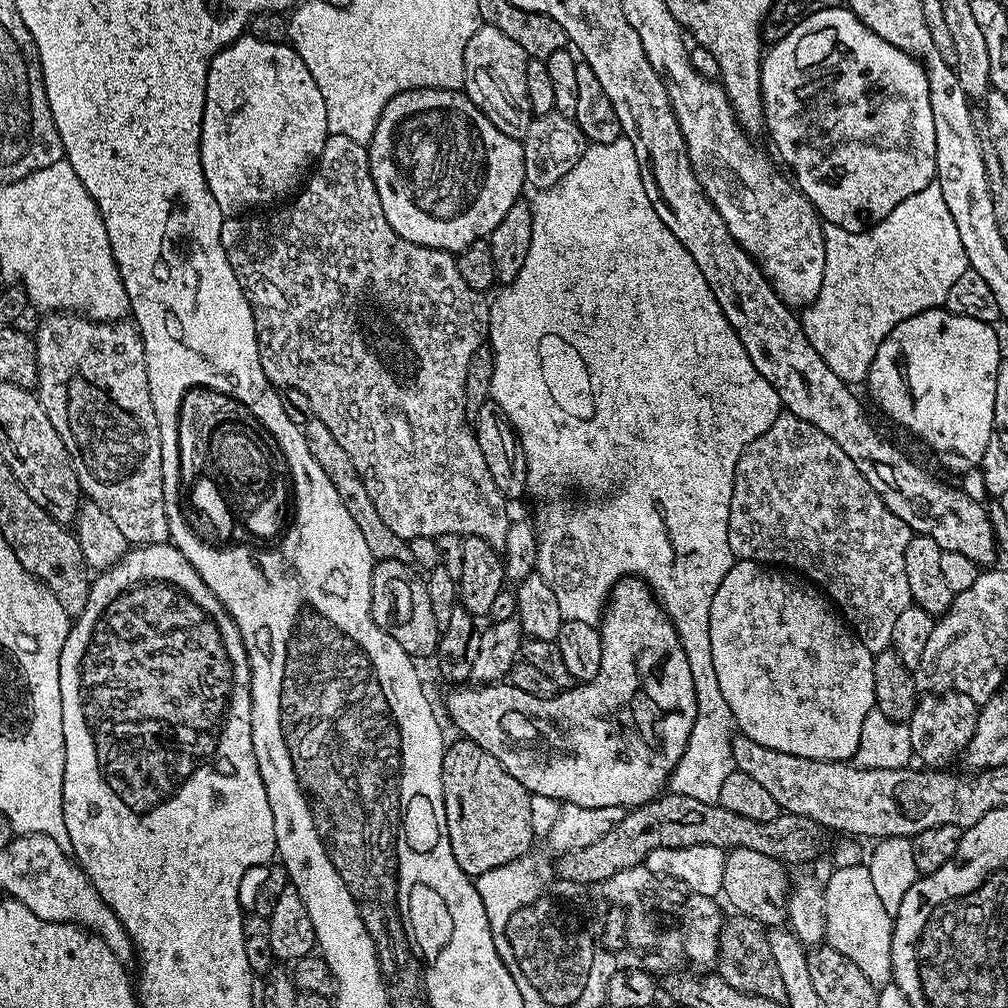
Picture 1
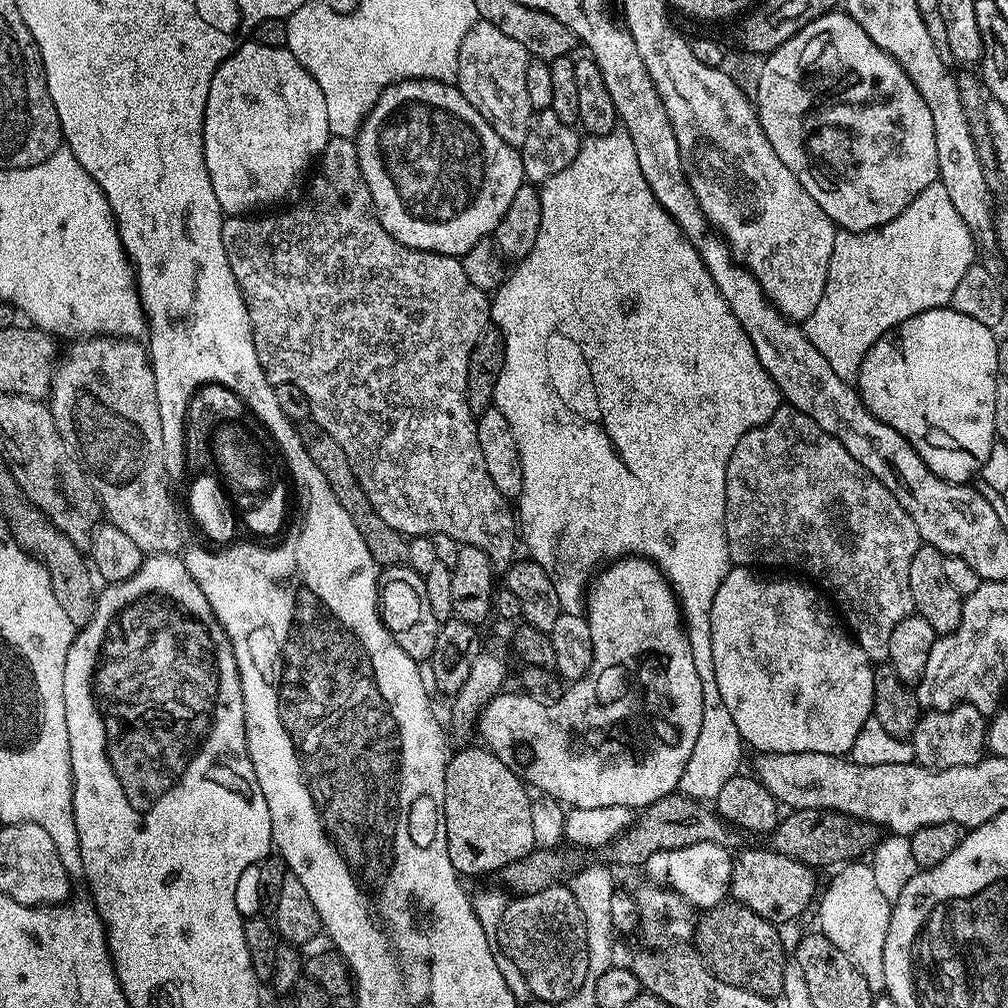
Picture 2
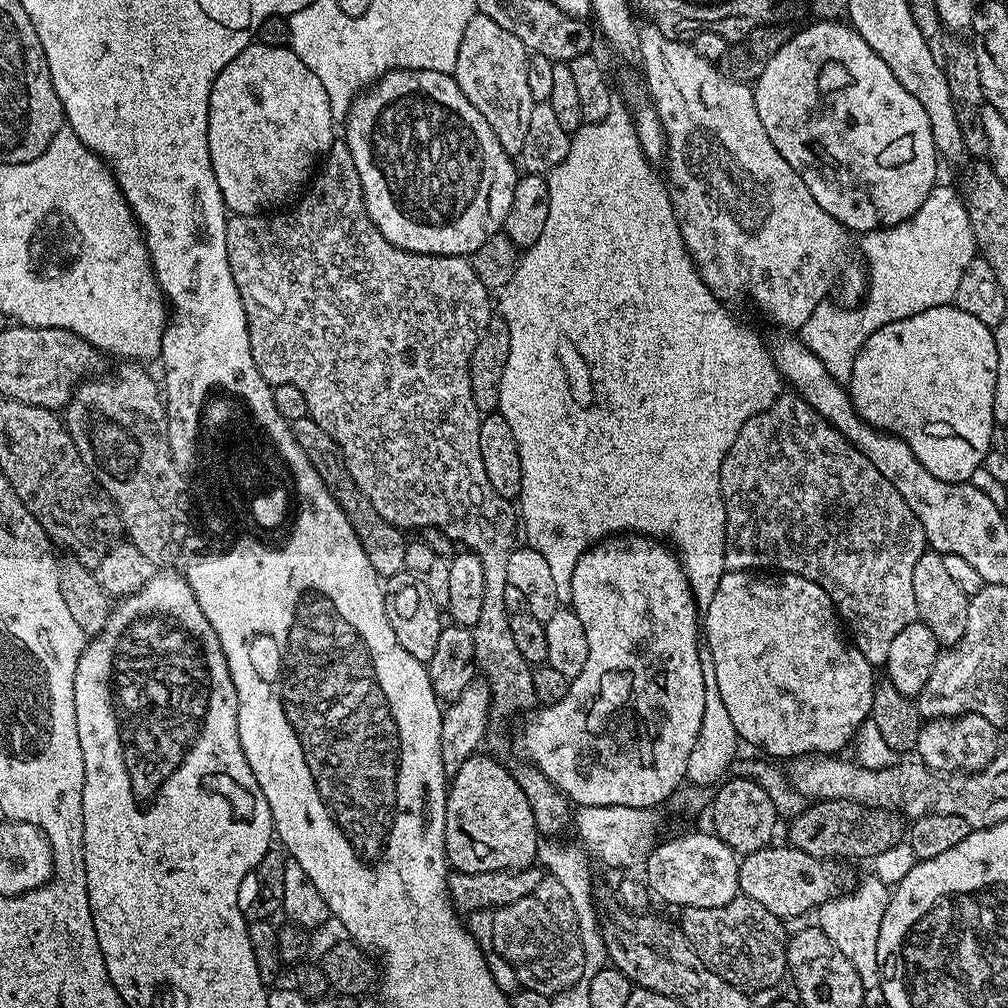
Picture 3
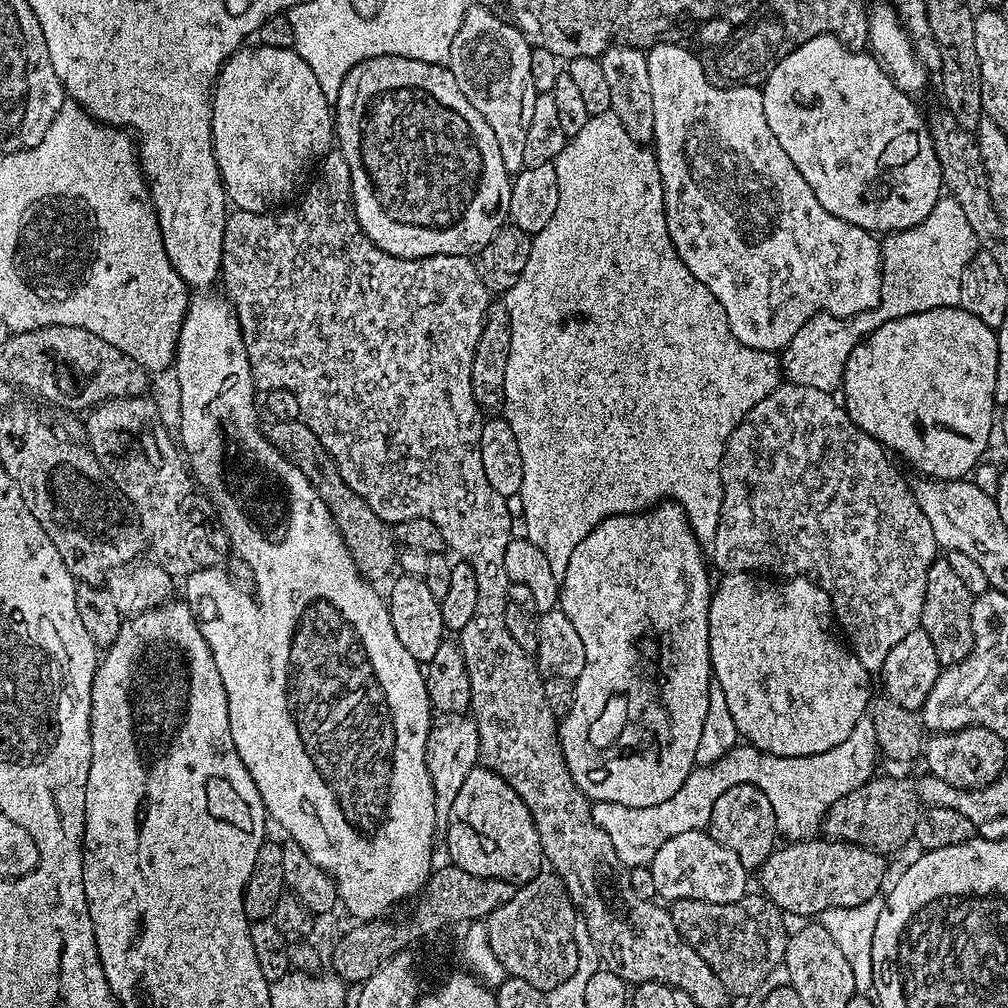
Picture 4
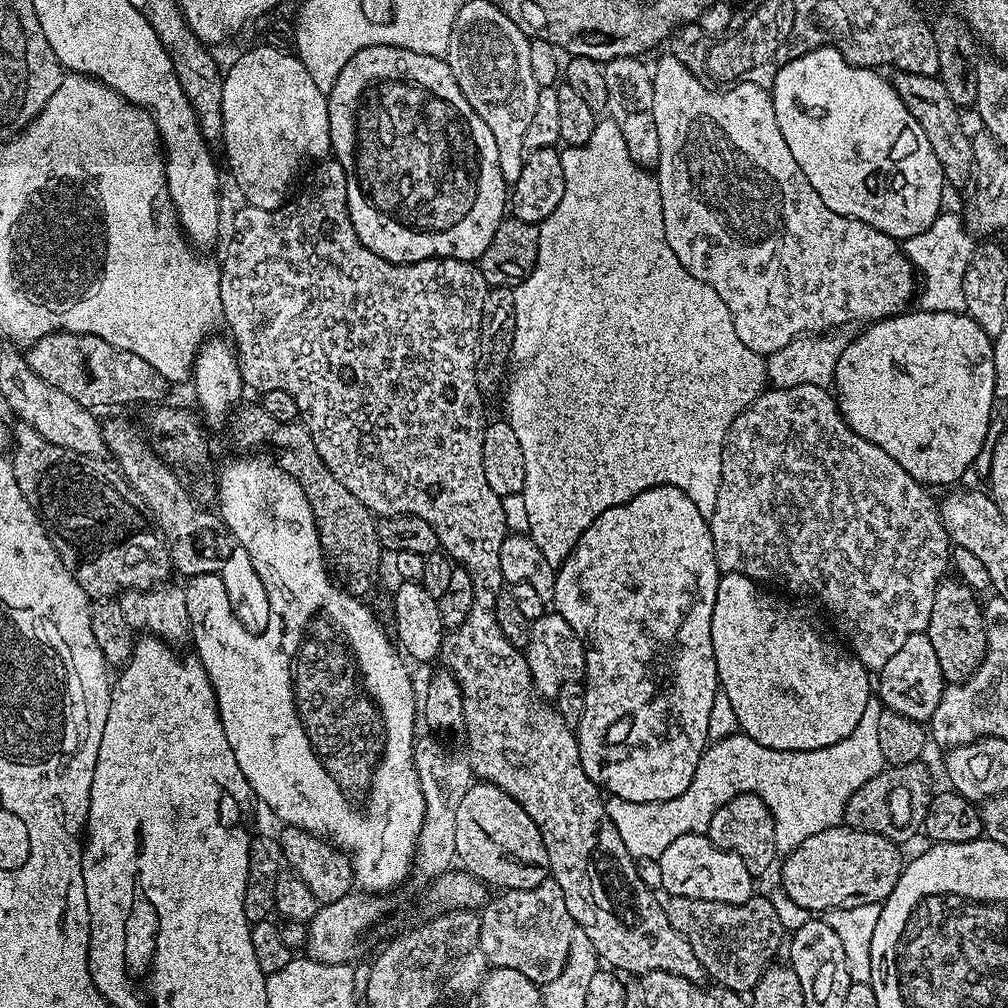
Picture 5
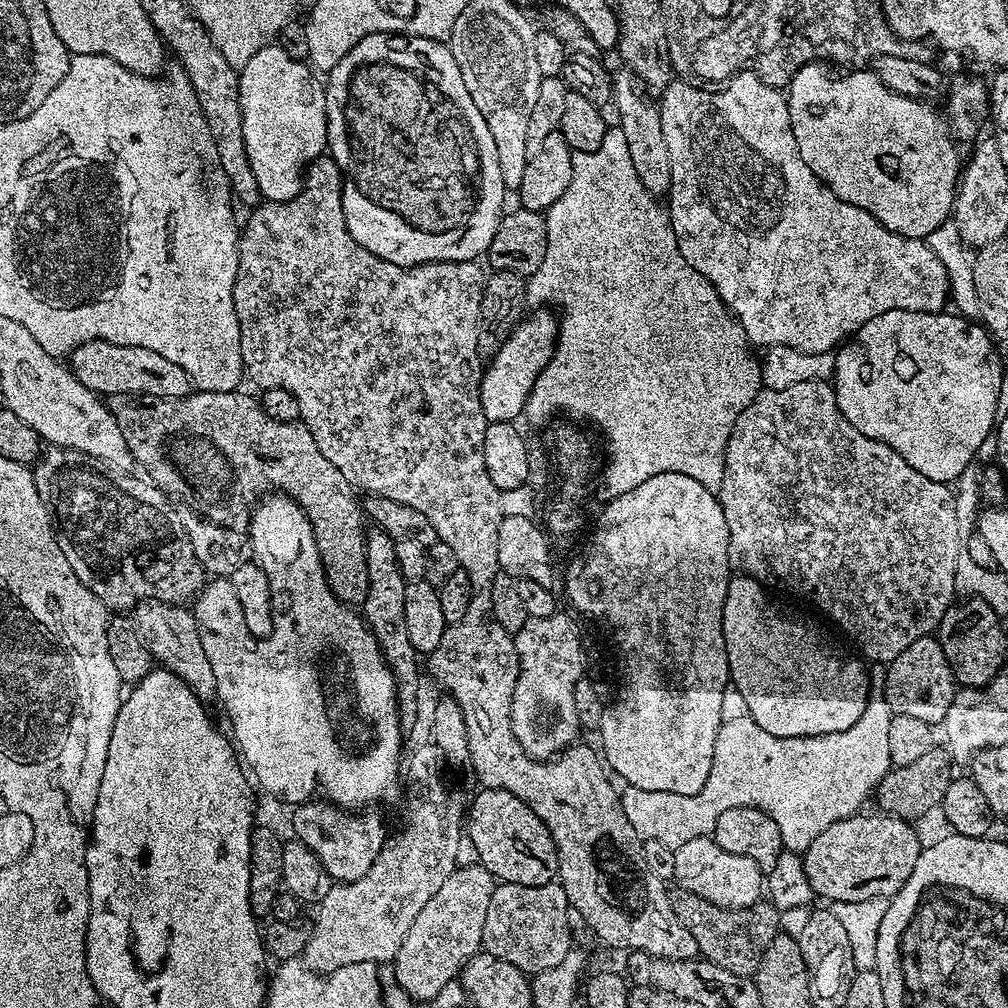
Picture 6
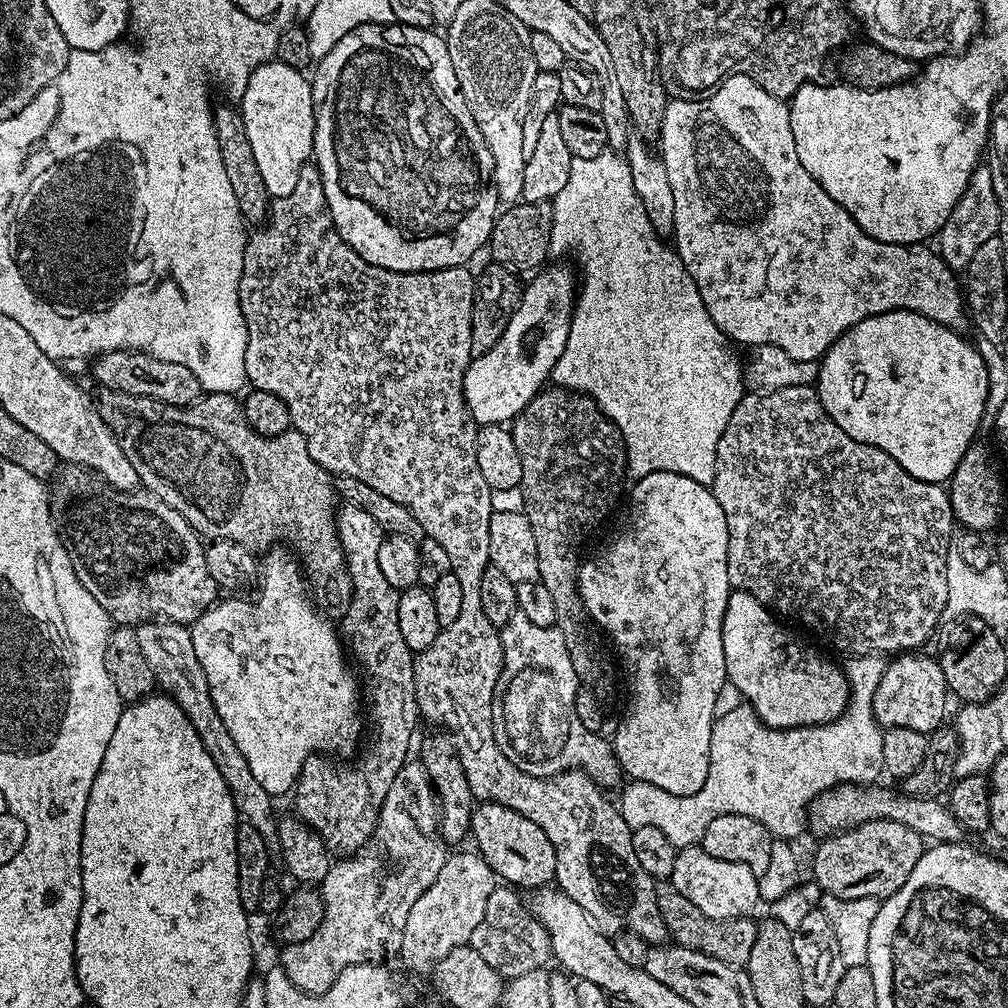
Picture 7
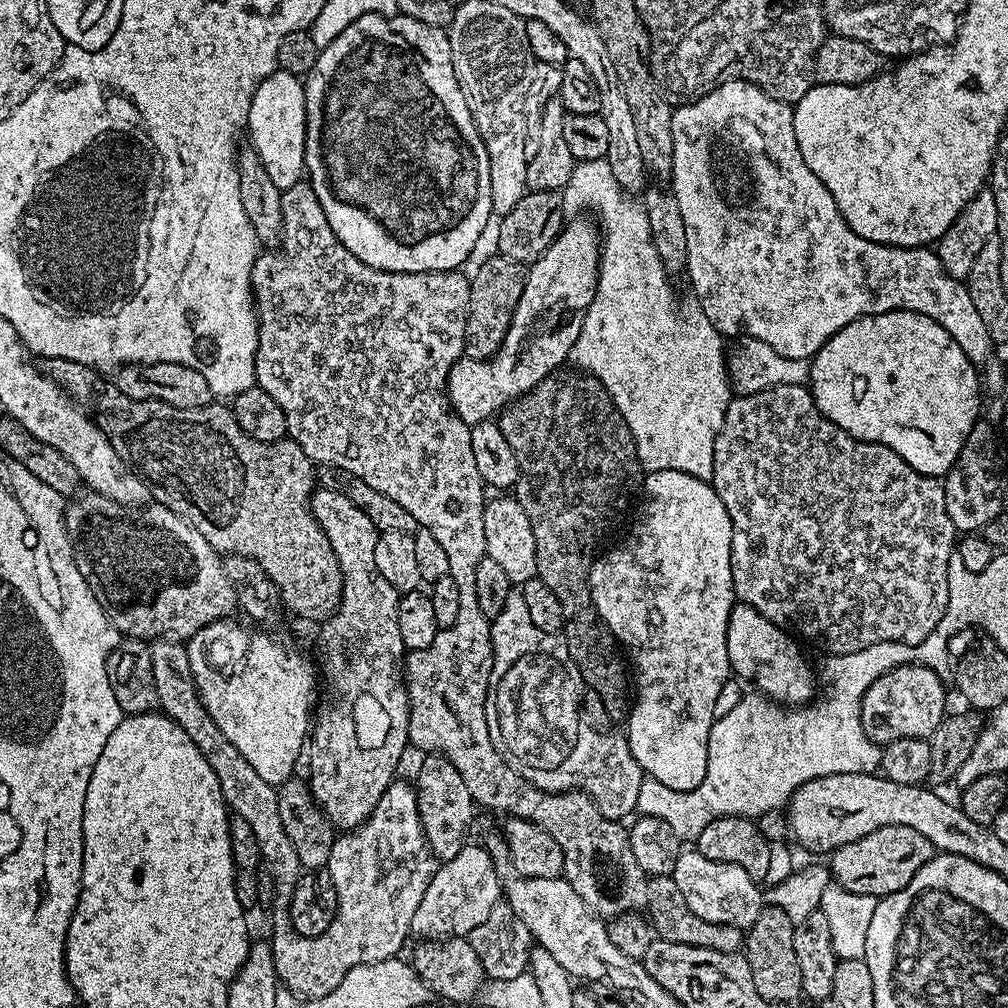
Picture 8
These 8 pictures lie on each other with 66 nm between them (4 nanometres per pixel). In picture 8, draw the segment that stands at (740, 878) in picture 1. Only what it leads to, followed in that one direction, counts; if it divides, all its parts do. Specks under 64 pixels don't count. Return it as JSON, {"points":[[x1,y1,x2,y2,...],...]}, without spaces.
{"points":[[882,826,874,834,866,834,866,838,858,838,858,842,831,853,831,879,854,894,883,898,905,888,933,855,930,838,918,834,918,830,910,830,910,826]]}

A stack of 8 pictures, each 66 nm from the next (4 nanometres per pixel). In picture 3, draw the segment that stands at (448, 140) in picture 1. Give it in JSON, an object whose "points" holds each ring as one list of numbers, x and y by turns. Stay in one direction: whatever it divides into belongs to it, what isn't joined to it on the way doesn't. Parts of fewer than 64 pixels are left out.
{"points":[[399,68,387,72,357,96,343,125,343,139,354,157,358,178,362,178,368,216,390,243,407,252,471,257,486,238,503,229,510,202,514,202,517,165,502,150,490,122,459,91,455,75]]}

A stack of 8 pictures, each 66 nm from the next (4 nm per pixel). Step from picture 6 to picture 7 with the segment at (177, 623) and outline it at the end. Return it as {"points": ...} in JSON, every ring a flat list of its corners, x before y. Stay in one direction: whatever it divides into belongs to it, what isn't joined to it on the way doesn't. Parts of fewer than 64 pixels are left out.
{"points":[[153,618,136,628,138,647,146,654,146,663,154,670,159,691,169,696,178,706,182,706,182,714,190,718,190,726,198,730,198,738,202,738,202,746,206,746,206,754,214,758,214,766,218,766,218,774,226,778,226,786,236,803,237,813,250,826,262,834,262,838,270,846,277,843,277,821,272,821,273,797,269,796,262,786,258,786,258,778,250,774,250,766,246,758,234,746,234,738,230,738,230,730,226,730,226,722,218,718,218,710,214,706,214,698,210,698,210,686,206,682,206,670,202,670,202,662,198,662,198,654,194,654,194,638,191,627,176,624,173,620]]}

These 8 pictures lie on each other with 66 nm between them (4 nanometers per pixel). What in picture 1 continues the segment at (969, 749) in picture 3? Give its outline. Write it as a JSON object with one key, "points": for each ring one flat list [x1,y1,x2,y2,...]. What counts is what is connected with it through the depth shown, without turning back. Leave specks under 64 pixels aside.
{"points":[[961,692,921,695,906,723,913,753,924,763,921,765,932,770,940,770,948,766,955,756,957,759,967,748,970,738,974,738,979,713,980,708,974,702,974,698,966,698,966,694]]}

